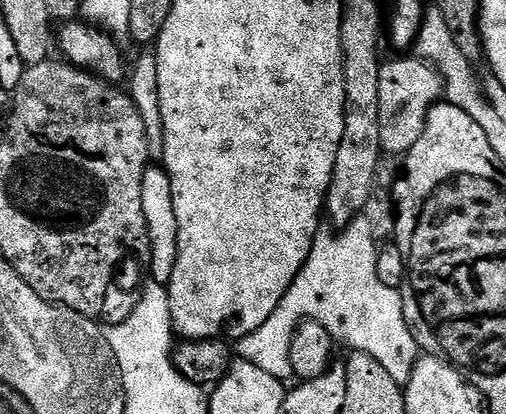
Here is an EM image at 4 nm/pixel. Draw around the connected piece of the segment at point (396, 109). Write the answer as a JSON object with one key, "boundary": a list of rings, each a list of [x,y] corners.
{"boundary":[[[411,58],[412,60],[392,60],[381,63],[378,74],[378,134],[380,147],[389,157],[403,158],[410,150],[414,150],[418,138],[422,138],[422,130],[426,130],[426,118],[436,104],[441,103],[445,95],[444,79],[440,72],[427,60]]]}

